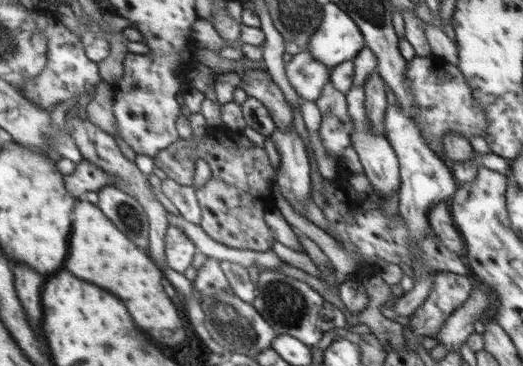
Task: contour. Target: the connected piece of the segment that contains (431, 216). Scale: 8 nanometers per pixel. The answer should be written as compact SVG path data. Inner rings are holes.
M438 202L437 205L428 212L428 223L433 233L437 235L441 242L444 243L446 247L449 247L460 259L465 261L465 241L453 222L448 202Z

